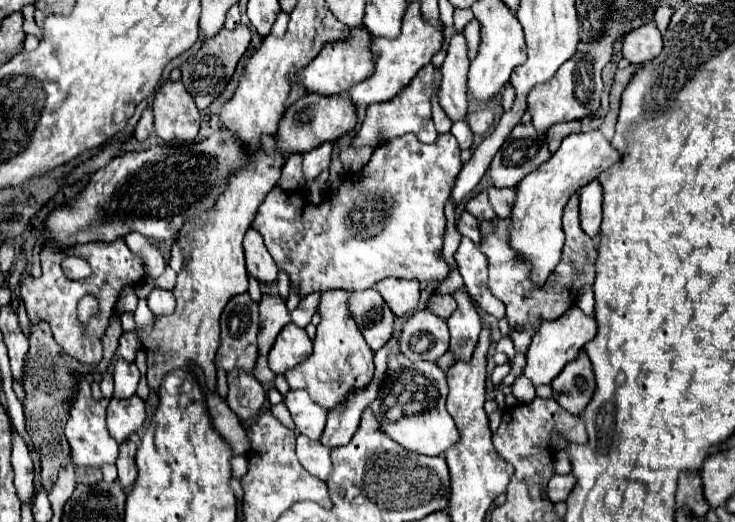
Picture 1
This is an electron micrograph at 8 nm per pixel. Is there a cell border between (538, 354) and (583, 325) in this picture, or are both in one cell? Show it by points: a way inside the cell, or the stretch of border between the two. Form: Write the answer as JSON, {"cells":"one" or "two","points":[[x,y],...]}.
{"cells":"one","points":[[563,339]]}

